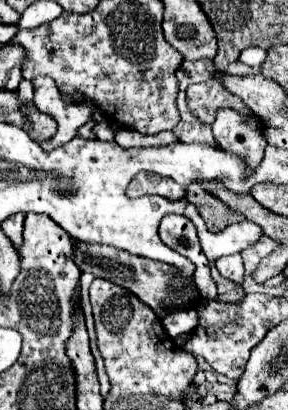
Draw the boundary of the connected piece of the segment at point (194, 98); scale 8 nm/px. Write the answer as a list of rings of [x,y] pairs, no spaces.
[[[215,78],[201,84],[191,84],[187,90],[187,104],[195,116],[207,124],[213,124],[217,108],[235,108],[239,112],[247,112],[243,100],[227,92],[227,88],[223,88],[223,84]]]

